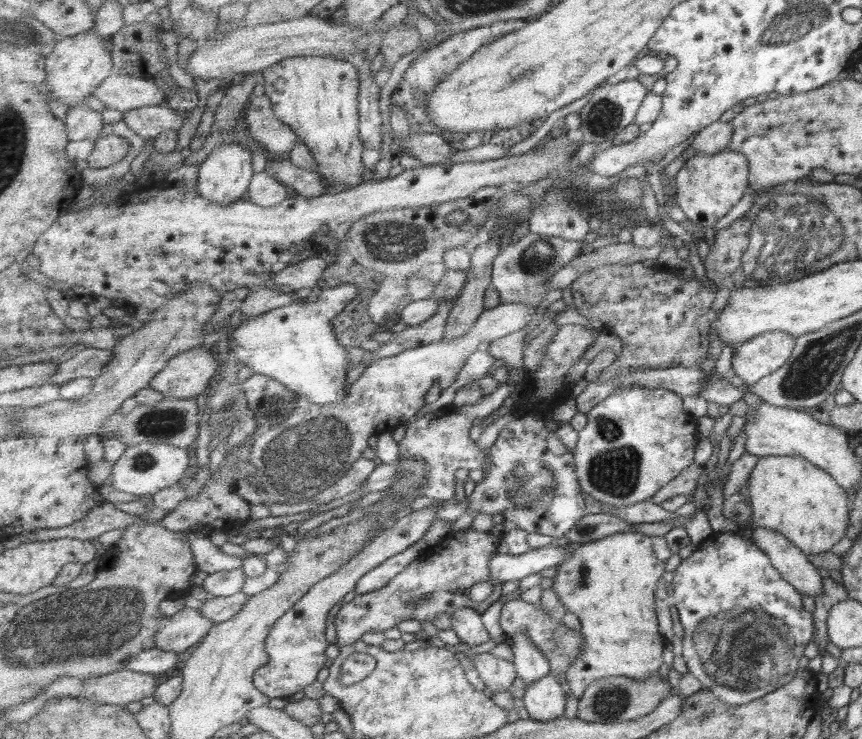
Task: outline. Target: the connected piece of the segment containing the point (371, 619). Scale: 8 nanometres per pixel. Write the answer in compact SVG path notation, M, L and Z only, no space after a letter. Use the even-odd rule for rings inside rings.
M460 529L453 531L449 536L443 538L439 544L427 548L422 555L416 557L403 572L400 572L387 586L368 592L367 594L357 594L352 601L345 603L334 618L336 625L336 648L353 647L357 643L363 642L367 632L384 632L390 628L397 628L397 625L405 620L419 620L419 622L435 622L441 615L455 615L461 607L474 608L477 612L485 612L493 602L501 598L501 586L503 582L492 578L491 564L493 558L498 555L497 548L503 538L490 531L477 531L475 529ZM479 582L492 582L493 592L484 600L475 602L471 600L471 586Z

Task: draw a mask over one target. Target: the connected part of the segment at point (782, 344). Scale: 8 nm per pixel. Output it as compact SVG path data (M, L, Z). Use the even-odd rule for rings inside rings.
M765 331L733 349L732 371L750 385L777 370L789 357L794 338L781 331Z

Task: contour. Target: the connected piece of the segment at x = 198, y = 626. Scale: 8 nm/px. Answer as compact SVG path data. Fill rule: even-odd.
M184 607L167 617L157 632L157 649L183 653L193 644L201 643L215 628L215 623L200 609Z

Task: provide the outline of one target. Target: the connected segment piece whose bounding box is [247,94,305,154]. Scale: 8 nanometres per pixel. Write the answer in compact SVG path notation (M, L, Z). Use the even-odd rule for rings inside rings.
M256 96L249 104L247 129L251 137L263 144L267 151L274 154L291 154L297 144L305 144L288 124L276 116L269 96Z

